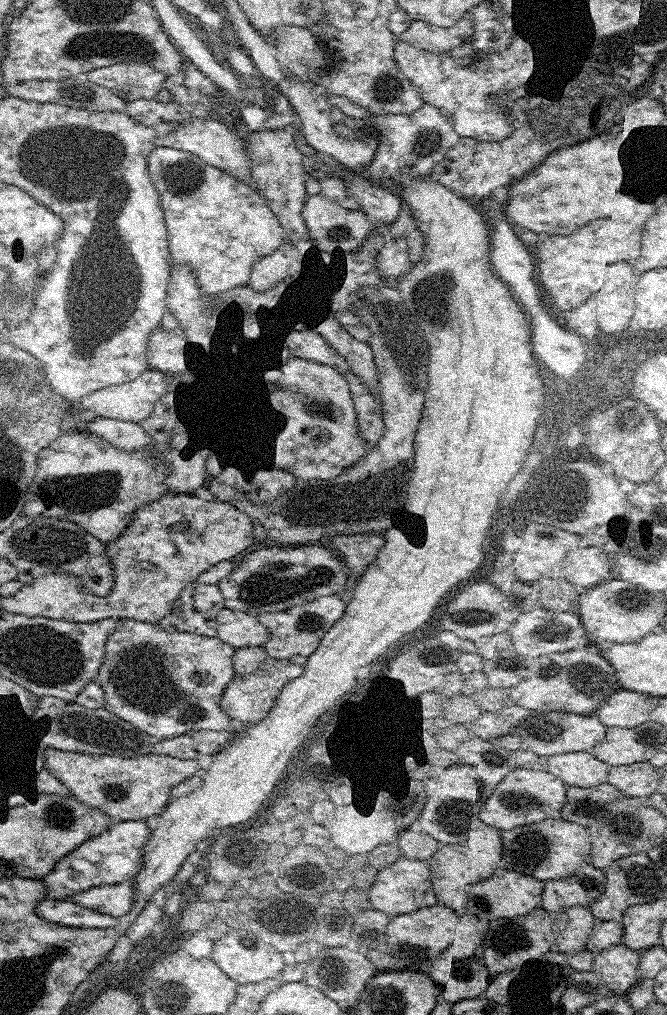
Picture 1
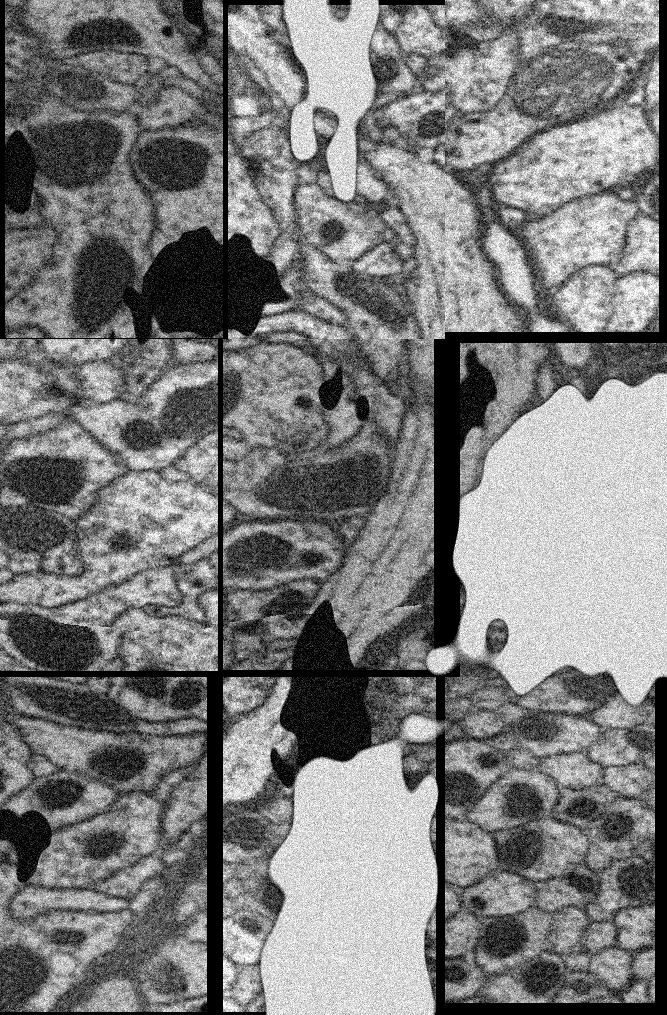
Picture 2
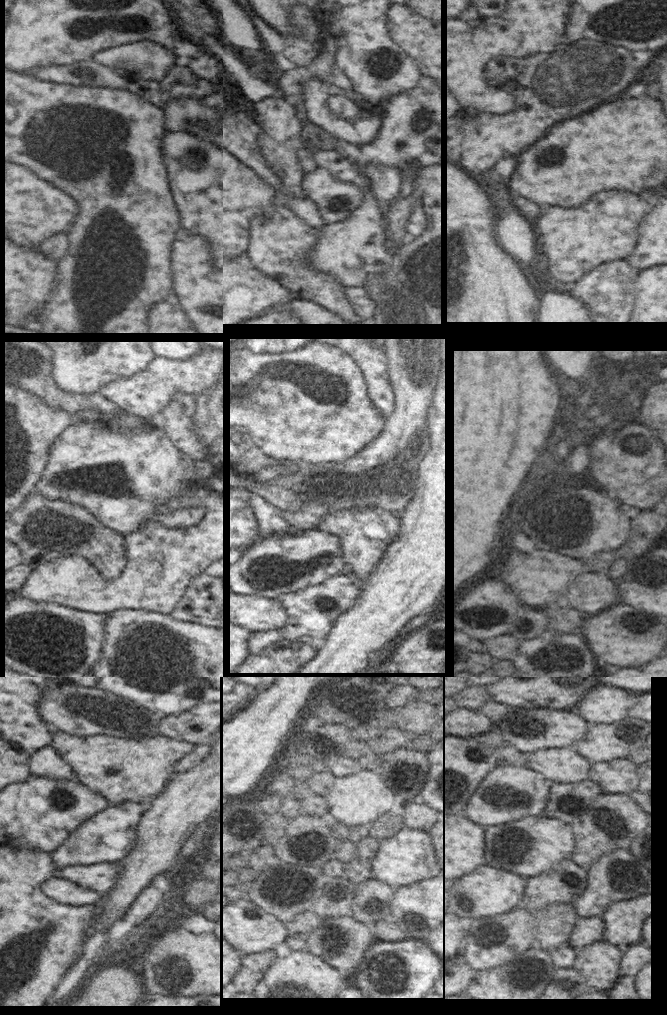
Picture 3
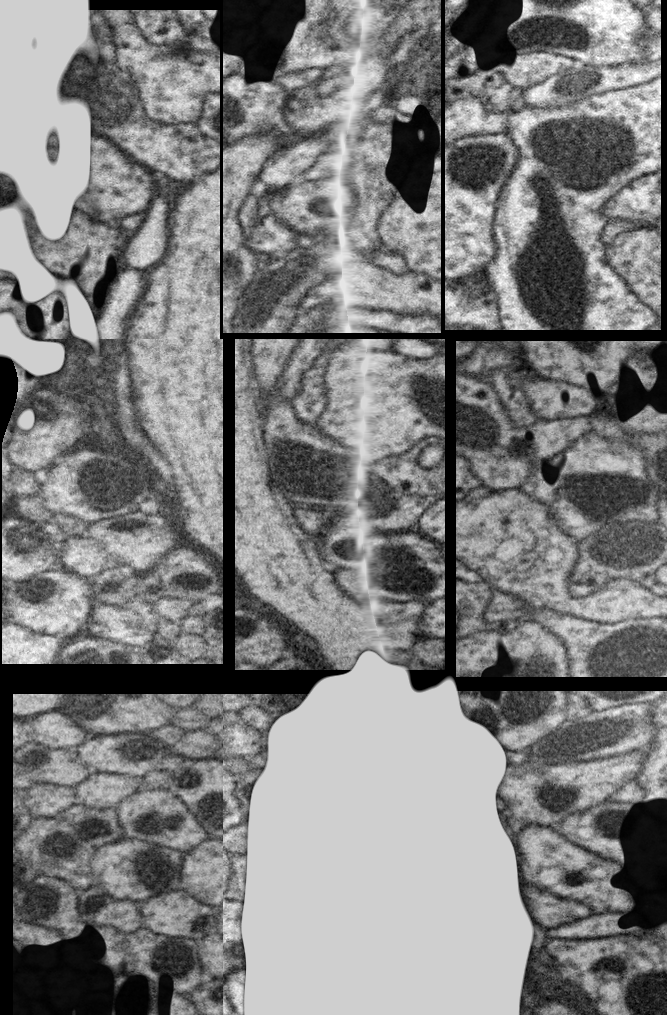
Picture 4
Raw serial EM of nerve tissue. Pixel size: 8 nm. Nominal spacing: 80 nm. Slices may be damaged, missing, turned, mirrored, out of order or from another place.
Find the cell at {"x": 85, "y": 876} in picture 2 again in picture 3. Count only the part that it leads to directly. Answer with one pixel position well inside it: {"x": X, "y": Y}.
{"x": 109, "y": 837}

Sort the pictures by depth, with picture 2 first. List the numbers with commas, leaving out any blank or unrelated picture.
2, 4, 1, 3

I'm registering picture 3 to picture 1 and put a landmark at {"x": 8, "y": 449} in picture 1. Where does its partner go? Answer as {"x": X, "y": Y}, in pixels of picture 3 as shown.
{"x": 16, "y": 439}

